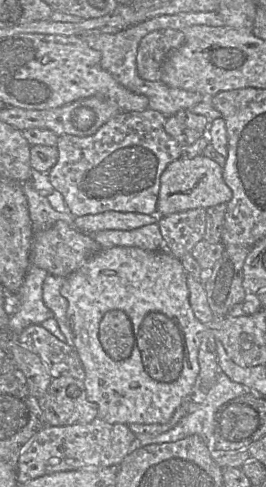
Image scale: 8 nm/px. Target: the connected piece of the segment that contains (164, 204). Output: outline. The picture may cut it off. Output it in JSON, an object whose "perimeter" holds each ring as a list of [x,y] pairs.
{"perimeter":[[[199,155],[194,158],[179,158],[171,162],[160,177],[157,215],[166,216],[195,208],[209,208],[228,203],[232,190],[223,179],[223,168],[213,159]]]}

